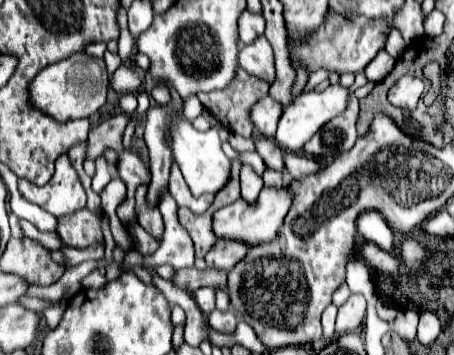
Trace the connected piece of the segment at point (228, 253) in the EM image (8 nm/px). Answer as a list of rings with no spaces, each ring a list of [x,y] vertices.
[[[218,239],[214,247],[206,253],[206,263],[208,267],[218,269],[218,271],[230,271],[230,267],[234,267],[234,263],[238,263],[238,259],[246,255],[246,251],[248,247],[244,243]]]

